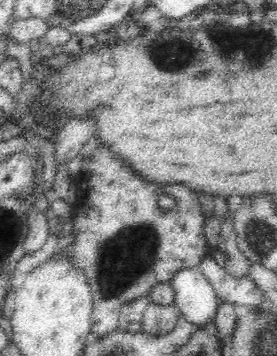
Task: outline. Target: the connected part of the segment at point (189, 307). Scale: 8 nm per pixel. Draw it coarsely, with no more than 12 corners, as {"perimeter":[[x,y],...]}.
{"perimeter":[[180,268],[174,305],[193,328],[215,320],[219,298],[201,271]]}

